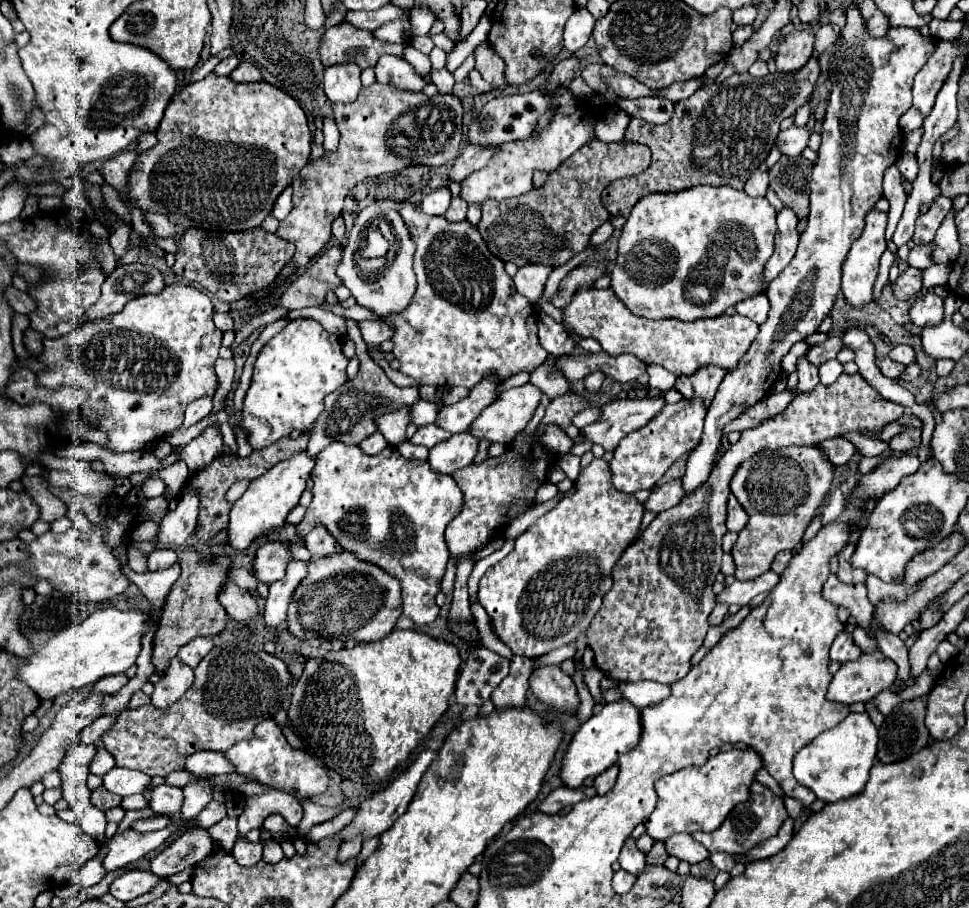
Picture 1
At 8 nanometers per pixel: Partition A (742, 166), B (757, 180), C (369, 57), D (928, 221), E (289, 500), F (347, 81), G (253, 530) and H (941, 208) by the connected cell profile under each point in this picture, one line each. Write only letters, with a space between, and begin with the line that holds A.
A
B
C
D H
E G
F

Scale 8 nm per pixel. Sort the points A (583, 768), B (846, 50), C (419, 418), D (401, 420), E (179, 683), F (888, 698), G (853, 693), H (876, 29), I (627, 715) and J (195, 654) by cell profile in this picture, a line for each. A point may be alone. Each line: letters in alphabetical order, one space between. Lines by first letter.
A I
B
C
D
E
F
G
H
J

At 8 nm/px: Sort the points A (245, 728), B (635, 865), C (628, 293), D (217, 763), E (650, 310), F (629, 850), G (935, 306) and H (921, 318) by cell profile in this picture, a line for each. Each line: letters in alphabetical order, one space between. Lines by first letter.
A
B F
C E
D
G H

